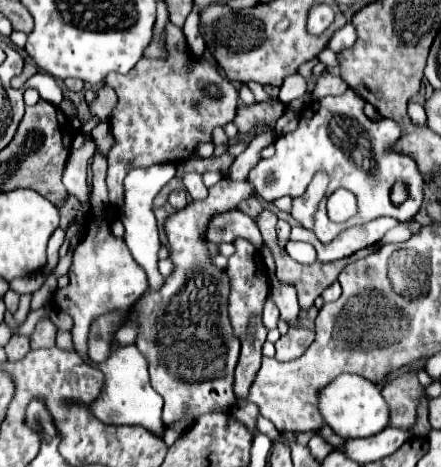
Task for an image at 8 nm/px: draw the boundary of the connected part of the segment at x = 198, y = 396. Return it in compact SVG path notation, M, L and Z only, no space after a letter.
M225 175L217 185L209 187L205 199L191 201L185 209L169 215L163 227L173 273L165 277L159 293L147 291L135 307L101 315L91 325L87 353L93 363L103 363L109 357L115 331L129 321L137 323L139 333L135 337L135 347L147 359L151 385L165 401L165 425L187 417L199 419L203 413L213 411L227 413L237 403L233 395L233 371L239 357L239 337L231 331L231 321L227 317L229 281L227 271L211 263L205 231L211 217L239 207L239 203L251 195L255 195L255 187L249 181L233 181Z

